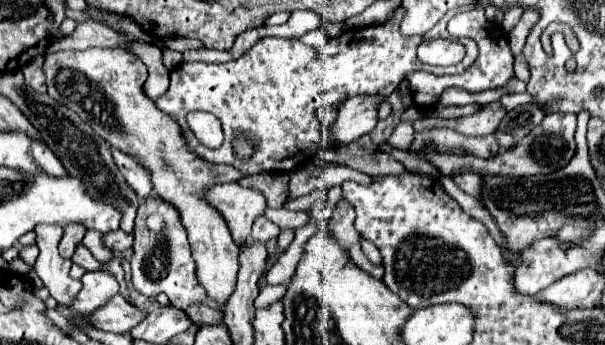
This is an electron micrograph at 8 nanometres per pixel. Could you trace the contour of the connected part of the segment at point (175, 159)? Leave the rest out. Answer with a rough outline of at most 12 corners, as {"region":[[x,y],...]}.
{"region":[[125,49],[45,55],[47,93],[133,155],[221,307],[239,247],[205,199],[243,175],[193,155]]}

